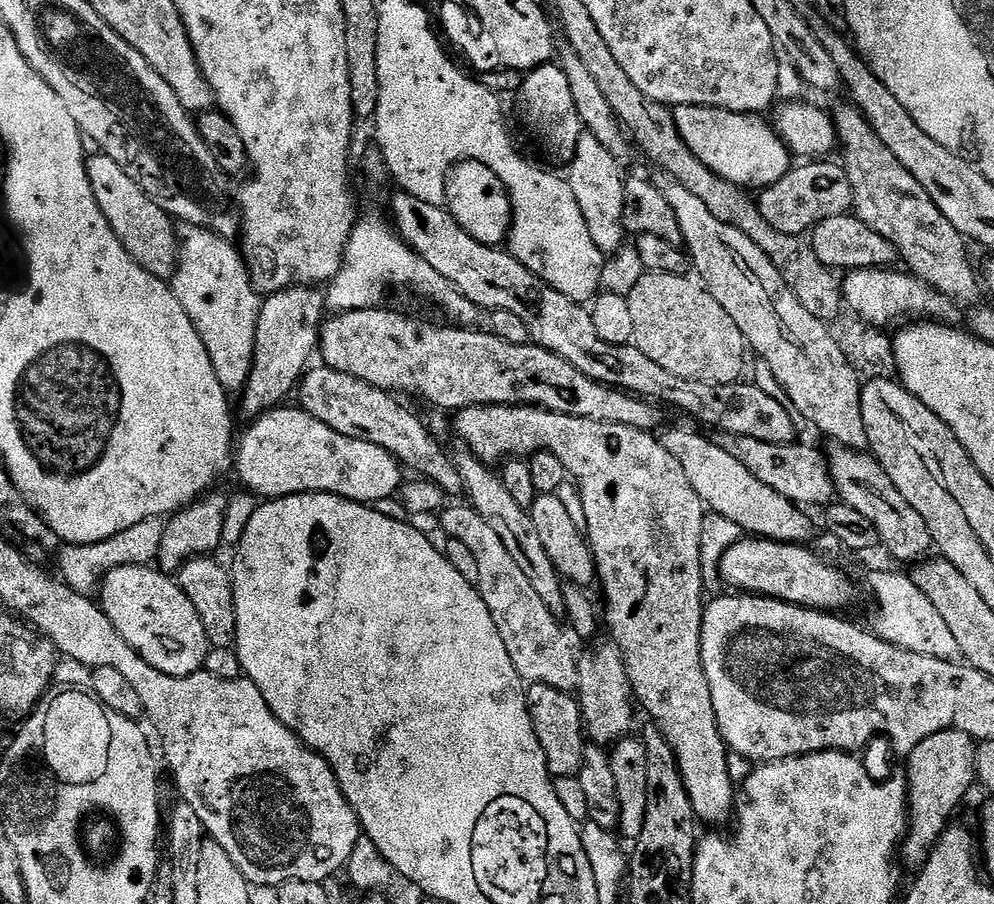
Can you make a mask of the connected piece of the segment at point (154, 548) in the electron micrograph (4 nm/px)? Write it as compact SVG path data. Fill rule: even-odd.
M157 518L138 522L138 526L132 526L122 534L118 534L109 540L103 540L97 544L69 544L61 547L59 575L66 581L68 587L75 592L91 593L97 587L98 581L104 573L118 566L130 566L131 564L151 565L160 555L162 546L162 534L165 521Z

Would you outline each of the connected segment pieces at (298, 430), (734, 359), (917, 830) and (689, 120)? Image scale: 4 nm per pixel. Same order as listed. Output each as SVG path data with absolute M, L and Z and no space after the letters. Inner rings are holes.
M281 406L255 417L254 422L244 432L240 440L240 449L236 452L236 472L249 493L260 498L293 496L299 492L332 492L357 504L379 505L379 500L388 500L402 488L402 465L396 457L390 455L382 446L374 446L358 438L346 438L330 426L318 422L309 412L299 406Z
M645 271L644 276L629 290L626 295L631 315L634 318L634 330L636 331L634 344L658 366L678 378L686 379L688 376L688 360L692 360L692 378L690 382L695 384L735 384L741 379L744 372L744 359L748 356L748 344L745 333L732 326L732 320L708 300L707 287L699 288L691 284L687 275L681 275L680 279L672 280L674 273L662 273Z
M942 731L923 740L908 757L909 825L902 844L906 864L923 867L940 837L948 830L956 808L976 782L977 747L977 741L964 731Z
M682 104L673 109L673 116L680 136L692 152L729 185L736 186L736 172L741 172L740 186L763 190L780 181L792 169L792 154L786 142L761 115L701 104ZM736 136L740 136L740 140L736 140Z

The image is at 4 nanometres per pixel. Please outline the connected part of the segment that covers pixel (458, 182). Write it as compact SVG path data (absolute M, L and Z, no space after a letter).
M461 160L452 170L450 178L450 206L447 211L478 243L500 246L509 239L513 212L511 198L498 174L481 160Z

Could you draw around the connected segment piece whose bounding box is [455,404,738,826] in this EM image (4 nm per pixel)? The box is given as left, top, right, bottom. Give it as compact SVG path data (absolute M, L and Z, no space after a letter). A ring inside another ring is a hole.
M479 404L469 408L461 408L455 413L456 432L464 439L463 447L484 461L489 466L496 466L499 460L508 460L511 456L525 456L531 458L538 452L549 452L554 457L560 459L570 473L571 479L576 479L580 483L580 500L584 503L584 516L588 519L588 530L586 528L586 539L590 545L593 556L596 559L596 570L598 580L604 583L604 596L608 599L608 624L612 627L611 639L620 648L624 656L624 664L628 668L628 677L632 679L632 694L637 705L640 704L653 716L656 727L660 729L662 735L668 740L676 754L677 764L681 770L681 776L684 779L686 790L689 792L690 802L693 804L695 815L701 821L712 824L708 826L720 826L723 820L733 819L734 805L738 800L738 788L732 785L732 772L728 769L728 757L730 749L728 745L720 748L720 743L724 741L723 737L716 740L716 734L720 731L718 722L712 724L712 707L709 704L708 688L705 688L704 676L701 676L700 663L697 660L697 635L704 628L704 611L706 609L706 592L696 592L696 588L706 588L703 578L703 566L696 568L696 540L702 542L703 524L700 523L700 509L705 503L701 500L698 493L695 492L694 486L691 485L690 479L686 476L686 470L683 469L682 462L662 446L657 437L651 432L645 432L642 436L642 430L634 430L630 426L621 424L607 424L601 420L587 420L578 418L570 414L558 414L550 411L549 408L534 408L531 406L517 406L515 404Z

